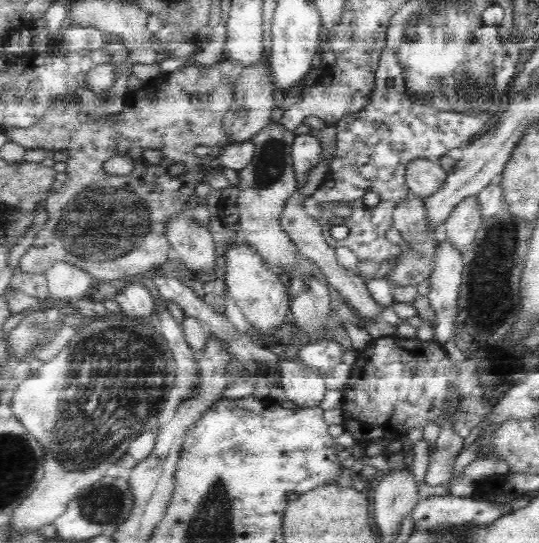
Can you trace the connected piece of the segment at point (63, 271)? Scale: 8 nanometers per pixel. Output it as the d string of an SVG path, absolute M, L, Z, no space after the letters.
M66 261L56 262L52 268L49 268L44 273L46 279L48 279L49 294L52 295L53 300L56 302L79 302L82 301L83 296L87 296L88 293L93 293L95 289L96 281L89 272Z

